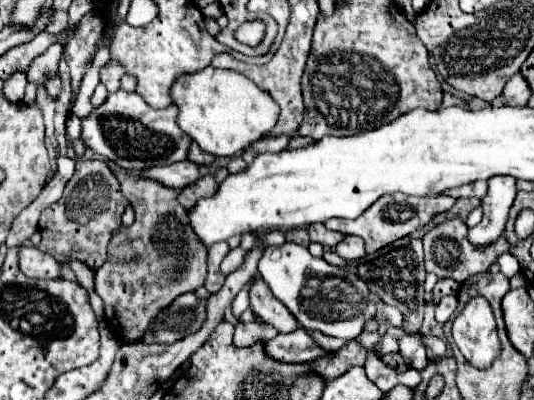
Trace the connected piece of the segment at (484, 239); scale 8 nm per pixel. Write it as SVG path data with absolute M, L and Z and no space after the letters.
M493 176L487 194L481 198L483 220L469 228L469 240L475 246L493 244L505 228L509 208L515 200L515 180L511 176Z

